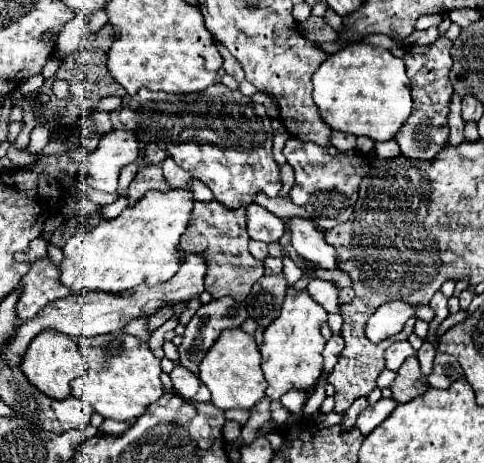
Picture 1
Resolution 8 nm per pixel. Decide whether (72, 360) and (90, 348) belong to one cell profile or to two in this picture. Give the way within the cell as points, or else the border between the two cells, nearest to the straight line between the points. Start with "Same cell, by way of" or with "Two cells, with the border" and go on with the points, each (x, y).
Two cells, with the border (71, 394), (70, 383), (84, 375), (87, 371), (87, 363), (80, 353), (80, 346), (77, 340)

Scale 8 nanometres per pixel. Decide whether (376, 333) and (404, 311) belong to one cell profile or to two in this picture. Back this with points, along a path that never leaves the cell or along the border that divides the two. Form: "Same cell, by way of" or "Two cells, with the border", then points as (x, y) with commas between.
Same cell, by way of (390, 320)

